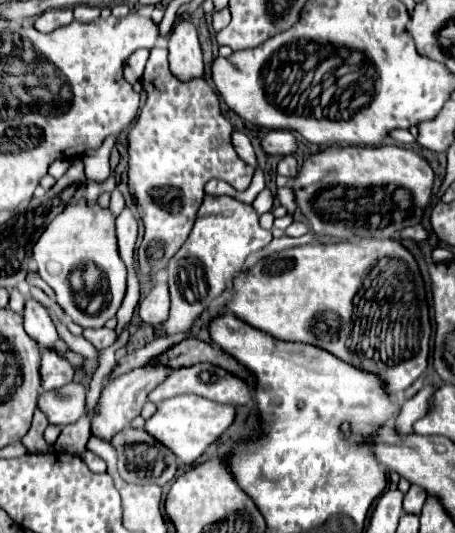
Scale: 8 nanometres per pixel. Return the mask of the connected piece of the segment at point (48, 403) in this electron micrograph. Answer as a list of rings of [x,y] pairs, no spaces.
[[[66,384],[58,390],[48,390],[38,400],[38,410],[46,414],[54,426],[66,426],[76,422],[84,414],[86,388],[82,384]]]

